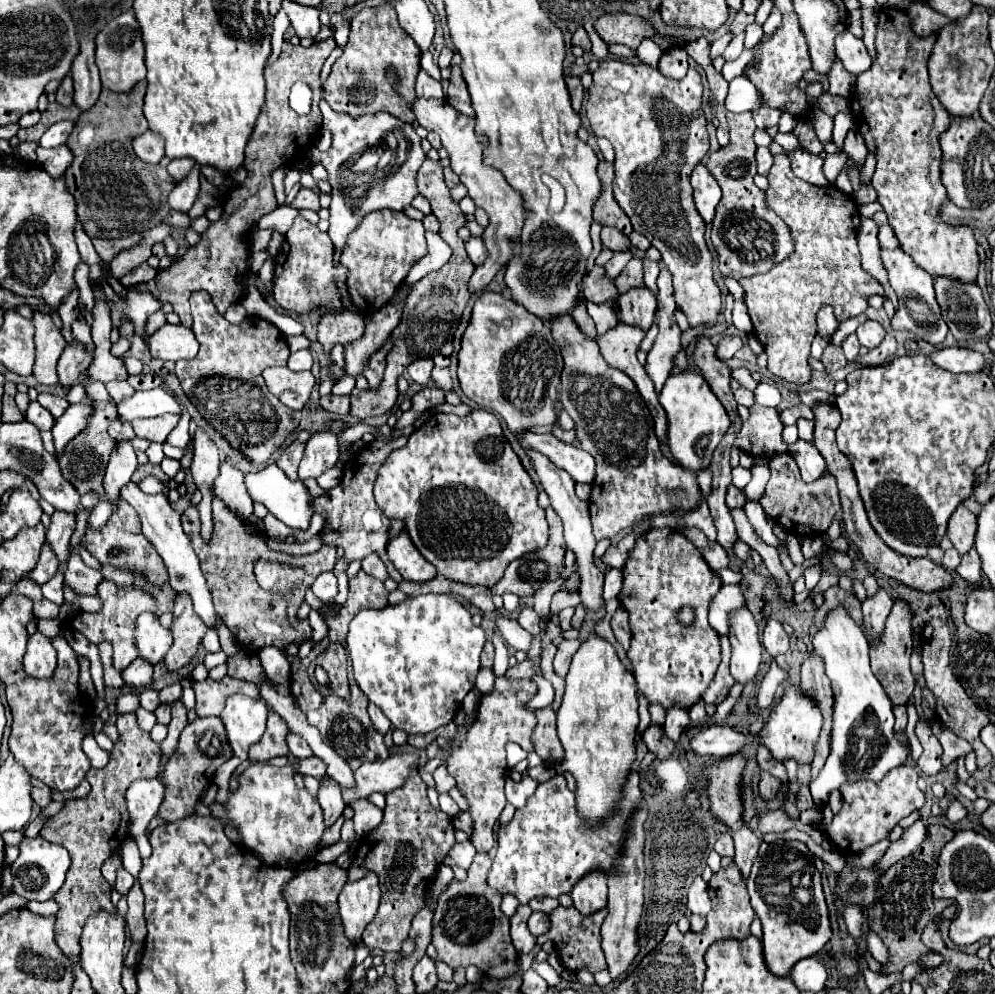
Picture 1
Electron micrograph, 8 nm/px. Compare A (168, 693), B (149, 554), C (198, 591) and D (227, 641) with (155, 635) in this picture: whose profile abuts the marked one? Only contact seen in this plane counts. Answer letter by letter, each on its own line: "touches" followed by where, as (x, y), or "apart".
A: apart
B: apart
C: apart
D: apart

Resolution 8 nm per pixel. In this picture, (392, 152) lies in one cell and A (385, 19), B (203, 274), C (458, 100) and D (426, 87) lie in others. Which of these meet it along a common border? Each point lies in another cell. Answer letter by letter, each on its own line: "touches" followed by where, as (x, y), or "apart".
A: touches (363, 116)
B: touches (320, 111)
C: apart
D: apart

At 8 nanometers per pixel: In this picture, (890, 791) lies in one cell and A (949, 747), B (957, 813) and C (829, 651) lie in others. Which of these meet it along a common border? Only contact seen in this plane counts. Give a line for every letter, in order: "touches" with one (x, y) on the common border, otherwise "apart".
A: apart
B: apart
C: touches (873, 780)

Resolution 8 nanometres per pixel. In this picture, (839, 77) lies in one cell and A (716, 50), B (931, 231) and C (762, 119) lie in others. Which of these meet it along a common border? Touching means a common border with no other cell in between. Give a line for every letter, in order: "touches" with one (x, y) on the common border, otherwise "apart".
A: apart
B: touches (854, 88)
C: apart

